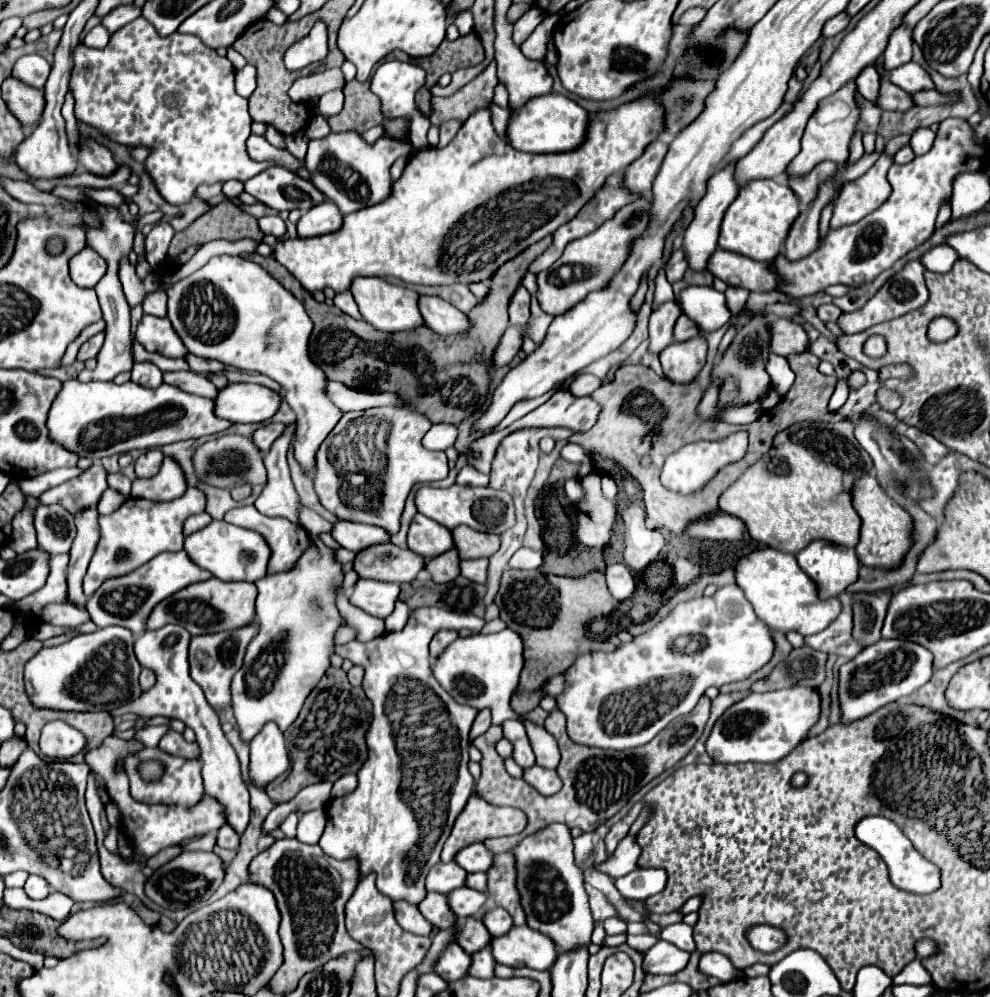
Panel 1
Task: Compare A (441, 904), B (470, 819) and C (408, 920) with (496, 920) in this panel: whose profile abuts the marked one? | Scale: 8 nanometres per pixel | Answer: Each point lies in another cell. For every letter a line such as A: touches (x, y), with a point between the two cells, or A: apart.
A: apart
B: apart
C: apart

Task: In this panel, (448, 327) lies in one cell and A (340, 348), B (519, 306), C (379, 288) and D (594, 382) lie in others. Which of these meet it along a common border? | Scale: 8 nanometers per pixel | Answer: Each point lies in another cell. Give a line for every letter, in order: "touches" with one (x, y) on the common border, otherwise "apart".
A: touches (453, 334)
B: apart
C: touches (420, 311)
D: apart

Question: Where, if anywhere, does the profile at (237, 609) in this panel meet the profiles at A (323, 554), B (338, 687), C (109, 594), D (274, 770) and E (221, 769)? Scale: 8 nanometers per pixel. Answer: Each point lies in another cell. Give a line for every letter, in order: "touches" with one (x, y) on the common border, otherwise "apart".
A: touches (254, 602)
B: apart
C: touches (172, 595)
D: apart
E: touches (171, 623)

